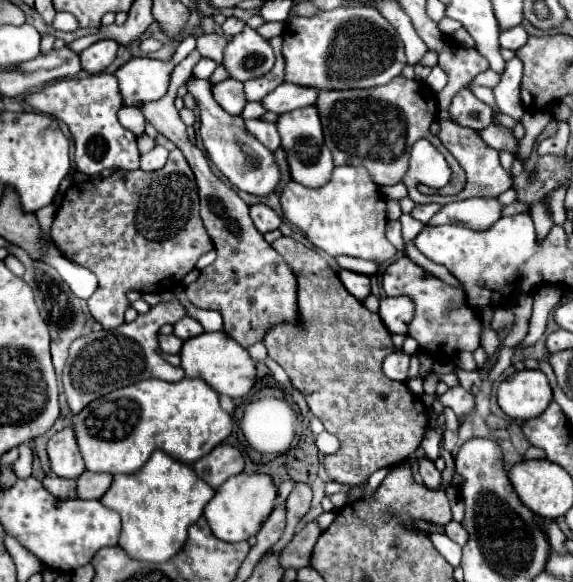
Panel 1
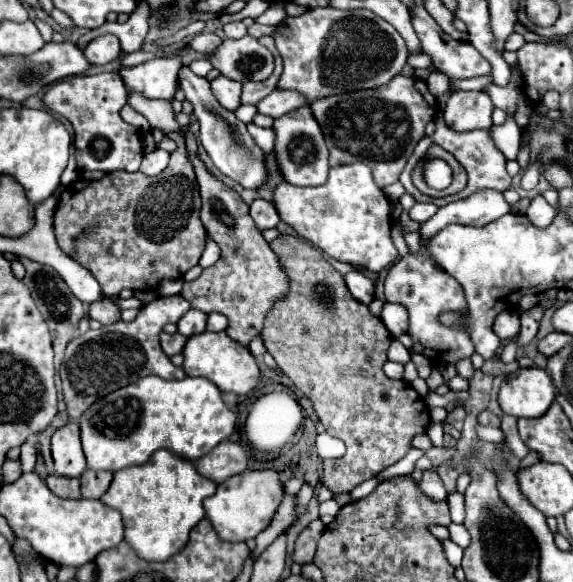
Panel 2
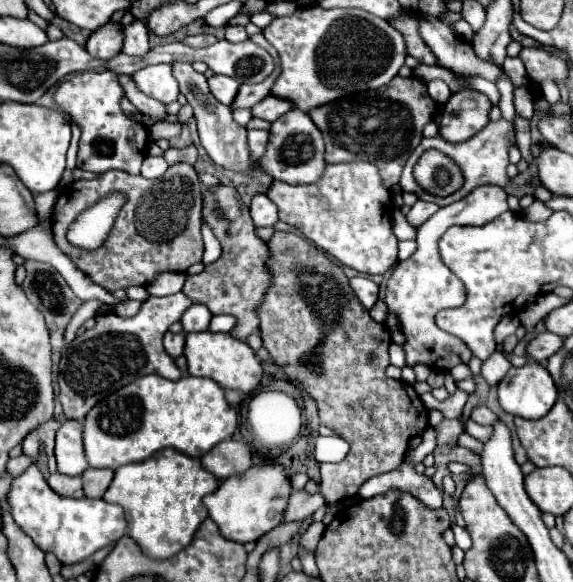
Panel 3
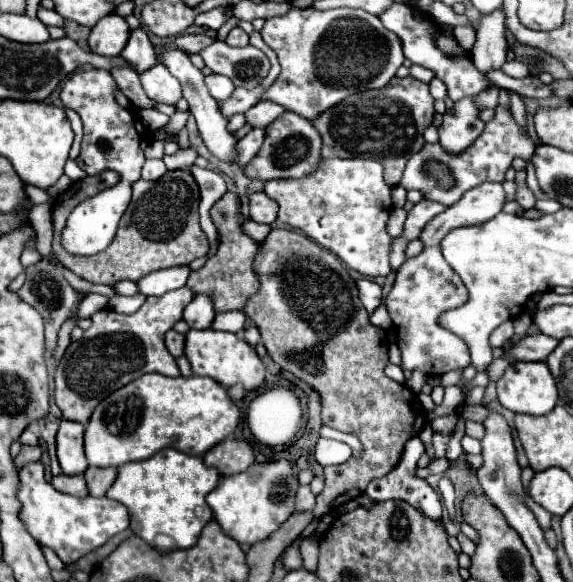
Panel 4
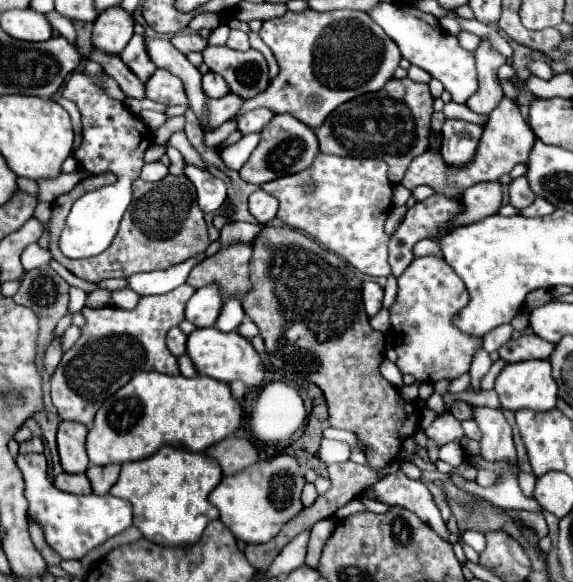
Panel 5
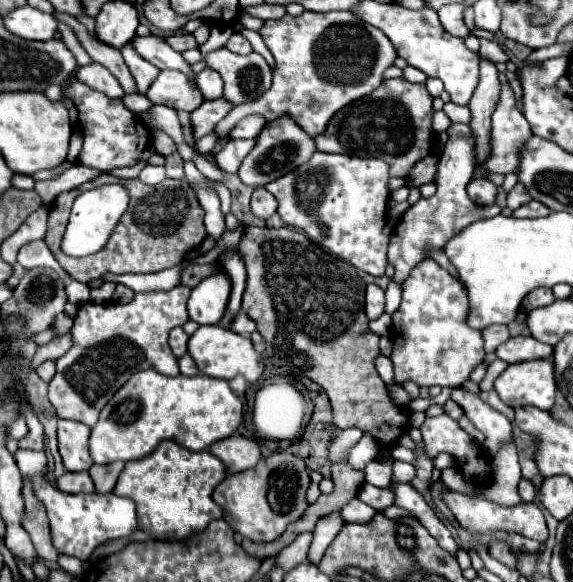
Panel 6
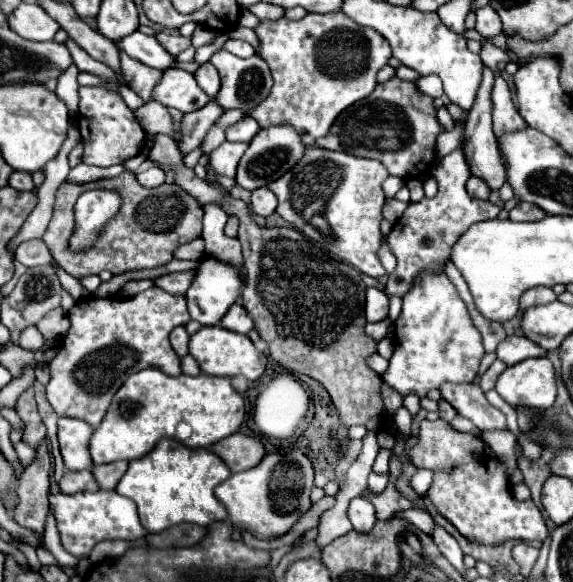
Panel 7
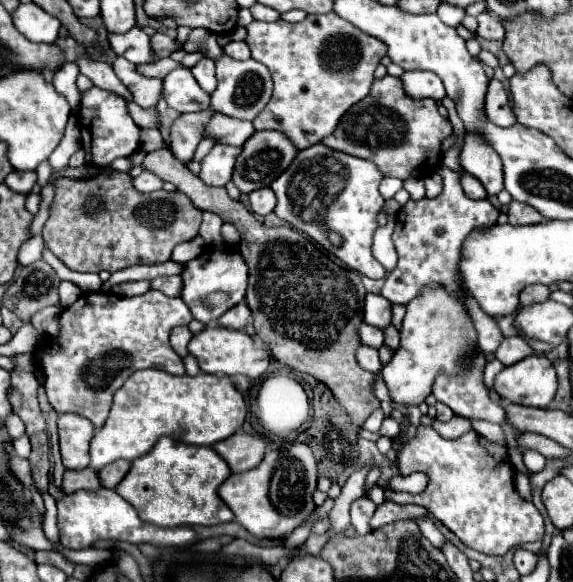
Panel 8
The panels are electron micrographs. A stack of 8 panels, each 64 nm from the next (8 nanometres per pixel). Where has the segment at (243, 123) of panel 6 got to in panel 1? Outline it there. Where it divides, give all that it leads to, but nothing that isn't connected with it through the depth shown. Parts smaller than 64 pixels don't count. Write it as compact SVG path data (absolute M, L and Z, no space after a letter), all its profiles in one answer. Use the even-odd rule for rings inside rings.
M284 82L284 84L280 84L280 88L276 88L272 94L268 94L262 100L262 104L270 112L286 114L290 110L316 104L316 96L318 96L318 92L314 88L300 88L300 84Z

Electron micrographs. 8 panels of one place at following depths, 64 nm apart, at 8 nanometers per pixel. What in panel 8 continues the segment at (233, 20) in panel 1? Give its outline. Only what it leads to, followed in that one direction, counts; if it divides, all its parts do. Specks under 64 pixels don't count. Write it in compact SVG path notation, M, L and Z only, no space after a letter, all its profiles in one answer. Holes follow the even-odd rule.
M228 42L224 46L224 54L236 58L236 60L248 60L250 58L250 48L246 42Z

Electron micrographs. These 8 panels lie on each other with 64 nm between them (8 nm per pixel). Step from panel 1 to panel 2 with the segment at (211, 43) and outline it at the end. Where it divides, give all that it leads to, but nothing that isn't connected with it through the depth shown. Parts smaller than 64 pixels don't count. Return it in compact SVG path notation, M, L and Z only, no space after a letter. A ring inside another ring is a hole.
M196 34L194 38L190 38L190 48L194 48L196 52L202 54L212 54L216 52L216 48L222 44L222 40L216 34Z

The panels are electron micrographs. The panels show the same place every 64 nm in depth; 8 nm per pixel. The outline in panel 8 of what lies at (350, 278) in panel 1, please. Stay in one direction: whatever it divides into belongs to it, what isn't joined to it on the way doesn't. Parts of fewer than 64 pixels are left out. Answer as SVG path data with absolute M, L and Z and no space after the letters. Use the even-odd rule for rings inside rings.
M366 294L366 306L364 306L364 322L386 328L392 318L392 302L384 300L380 294Z

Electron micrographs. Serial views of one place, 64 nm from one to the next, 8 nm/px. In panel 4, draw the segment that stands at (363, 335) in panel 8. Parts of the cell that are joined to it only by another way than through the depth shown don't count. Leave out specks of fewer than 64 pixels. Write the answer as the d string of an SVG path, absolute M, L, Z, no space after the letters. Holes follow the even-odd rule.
M380 304L380 306L370 314L370 322L372 322L372 324L376 324L376 326L380 326L380 328L384 328L384 330L392 326L392 320L390 320L388 310L386 310L386 306L384 306L384 304Z

